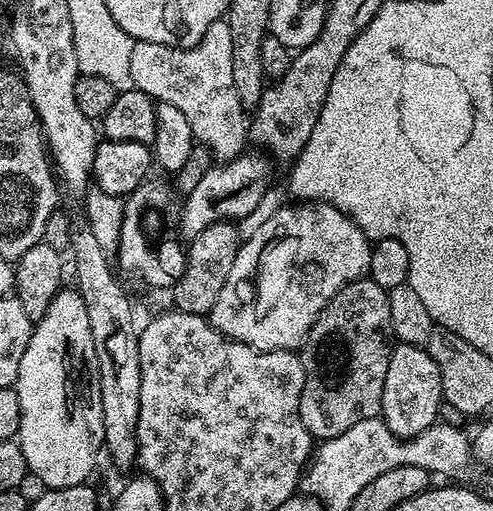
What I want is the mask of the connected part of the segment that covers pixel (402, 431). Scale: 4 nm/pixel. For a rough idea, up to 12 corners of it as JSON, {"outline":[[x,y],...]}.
{"outline":[[393,345],[379,413],[403,439],[436,425],[442,376],[427,349]]}

